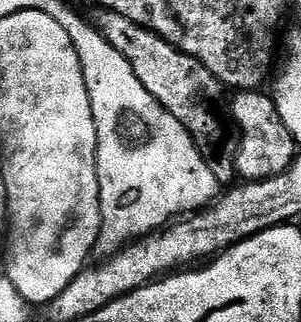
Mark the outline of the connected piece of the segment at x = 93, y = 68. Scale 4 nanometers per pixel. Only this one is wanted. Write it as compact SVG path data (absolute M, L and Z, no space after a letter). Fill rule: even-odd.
M73 17L66 20L69 39L75 42L75 50L83 68L85 87L89 95L89 103L95 120L97 131L97 175L99 176L99 206L101 207L101 227L99 228L100 250L118 251L124 245L152 233L154 229L162 229L172 221L192 213L206 209L220 196L221 186L213 171L207 166L207 160L199 153L195 141L185 131L185 127L145 87L141 87L141 79L133 75L133 67L116 49L104 39L103 34L94 24L83 25L82 21Z

